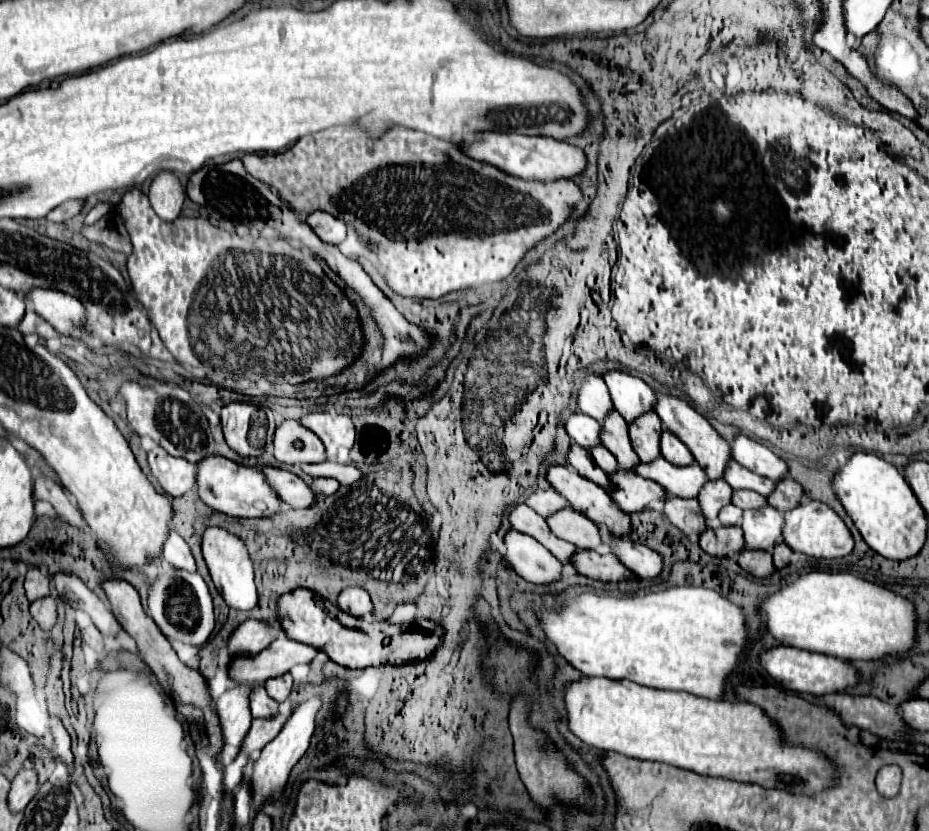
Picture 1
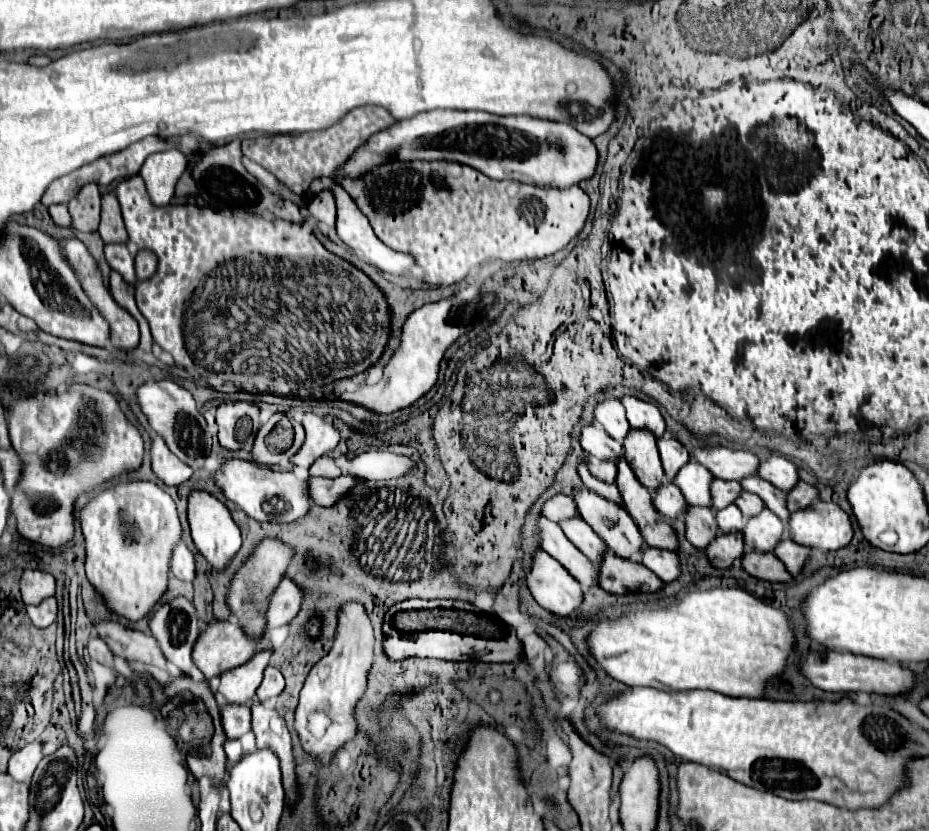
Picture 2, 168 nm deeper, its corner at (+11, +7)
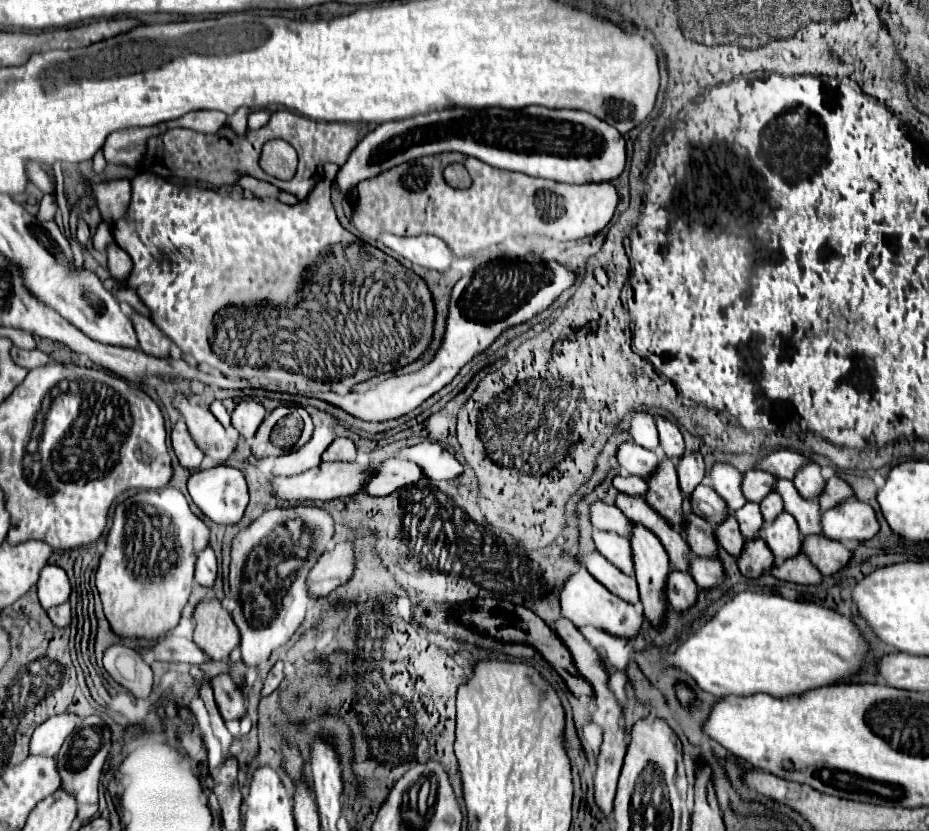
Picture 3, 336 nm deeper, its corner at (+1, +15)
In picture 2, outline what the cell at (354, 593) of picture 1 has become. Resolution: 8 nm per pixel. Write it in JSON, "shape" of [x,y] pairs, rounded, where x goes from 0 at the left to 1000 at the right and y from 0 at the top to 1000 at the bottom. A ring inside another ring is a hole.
{"shape":[[[376,722],[363,736],[363,761],[358,780],[333,809],[318,857],[318,878],[326,900],[343,912],[354,912],[365,898],[382,886],[382,852],[395,830],[395,811],[402,799],[404,763],[389,724]]]}

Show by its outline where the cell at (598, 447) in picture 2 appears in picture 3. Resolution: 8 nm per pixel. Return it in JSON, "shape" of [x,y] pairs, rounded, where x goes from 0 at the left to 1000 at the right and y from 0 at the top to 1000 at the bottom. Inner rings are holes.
{"shape":[[[673,532],[666,537],[664,551],[668,563],[690,573],[692,578],[696,578],[703,570],[703,563],[707,563],[707,554],[712,554],[705,544],[694,542],[688,534],[679,534],[679,532]]]}

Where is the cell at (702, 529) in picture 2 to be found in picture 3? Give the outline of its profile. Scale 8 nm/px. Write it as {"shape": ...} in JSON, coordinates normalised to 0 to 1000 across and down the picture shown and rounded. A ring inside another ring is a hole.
{"shape":[[[783,621],[783,626],[770,635],[770,645],[774,650],[774,655],[787,667],[787,669],[793,669],[798,667],[798,659],[802,657],[802,647],[798,645],[798,638],[795,638],[795,631],[791,626],[791,621]]]}

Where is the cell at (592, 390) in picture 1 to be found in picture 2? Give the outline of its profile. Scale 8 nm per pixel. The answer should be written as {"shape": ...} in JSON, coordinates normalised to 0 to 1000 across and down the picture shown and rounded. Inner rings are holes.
{"shape":[[[664,479],[645,481],[640,486],[638,501],[640,501],[640,508],[645,508],[660,529],[671,532],[671,527],[677,520],[677,508],[675,508],[673,493]]]}

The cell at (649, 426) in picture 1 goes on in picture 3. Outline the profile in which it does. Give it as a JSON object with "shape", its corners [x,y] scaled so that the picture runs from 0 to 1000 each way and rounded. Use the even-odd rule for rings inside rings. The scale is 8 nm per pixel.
{"shape":[[[714,551],[707,568],[699,575],[699,592],[694,602],[699,602],[699,609],[705,616],[712,616],[716,626],[724,633],[737,631],[737,616],[735,616],[735,594],[729,580],[727,558],[720,551]]]}

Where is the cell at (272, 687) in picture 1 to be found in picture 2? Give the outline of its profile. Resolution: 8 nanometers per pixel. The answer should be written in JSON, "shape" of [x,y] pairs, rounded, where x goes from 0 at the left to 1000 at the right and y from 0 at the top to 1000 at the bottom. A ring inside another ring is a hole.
{"shape":[[[287,804],[285,806],[285,816],[281,821],[281,826],[277,828],[277,840],[281,845],[290,845],[294,840],[298,840],[307,828],[307,818],[305,818],[305,811],[298,806],[298,804]]]}

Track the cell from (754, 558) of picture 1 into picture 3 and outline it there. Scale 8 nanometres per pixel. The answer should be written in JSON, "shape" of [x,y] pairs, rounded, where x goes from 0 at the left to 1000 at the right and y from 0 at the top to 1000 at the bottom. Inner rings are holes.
{"shape":[[[860,667],[851,674],[845,674],[841,681],[834,681],[830,686],[830,691],[839,698],[854,700],[854,703],[867,703],[867,705],[886,700],[886,691],[873,679],[873,674],[867,667]]]}

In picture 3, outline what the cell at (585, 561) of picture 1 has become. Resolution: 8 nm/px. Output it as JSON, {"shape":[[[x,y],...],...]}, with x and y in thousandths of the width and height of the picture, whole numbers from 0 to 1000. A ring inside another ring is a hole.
{"shape":[[[724,686],[720,691],[718,722],[720,722],[724,734],[740,736],[750,724],[750,712],[752,712],[752,708],[742,691],[731,688],[731,686]]]}

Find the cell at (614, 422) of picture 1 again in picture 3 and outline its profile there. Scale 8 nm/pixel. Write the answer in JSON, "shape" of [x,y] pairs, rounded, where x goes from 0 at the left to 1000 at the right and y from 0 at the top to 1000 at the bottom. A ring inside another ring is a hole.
{"shape":[[[742,616],[740,619],[740,628],[735,633],[735,645],[742,655],[742,659],[746,662],[746,667],[750,669],[772,669],[774,655],[772,647],[767,645],[767,633],[763,628],[759,628],[755,621]]]}

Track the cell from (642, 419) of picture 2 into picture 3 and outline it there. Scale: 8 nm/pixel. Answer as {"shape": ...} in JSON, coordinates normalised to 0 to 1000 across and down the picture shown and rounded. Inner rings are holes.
{"shape":[[[707,503],[705,508],[707,508],[712,539],[714,539],[716,549],[720,554],[733,554],[733,549],[737,546],[737,532],[735,532],[735,525],[733,525],[731,515],[716,503]]]}

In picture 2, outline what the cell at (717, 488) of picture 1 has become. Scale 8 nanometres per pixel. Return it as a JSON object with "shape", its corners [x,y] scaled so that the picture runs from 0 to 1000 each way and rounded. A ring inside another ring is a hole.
{"shape":[[[767,575],[763,587],[765,587],[765,611],[767,614],[776,614],[783,606],[791,604],[791,599],[798,592],[798,585],[793,580],[780,580],[774,575]]]}

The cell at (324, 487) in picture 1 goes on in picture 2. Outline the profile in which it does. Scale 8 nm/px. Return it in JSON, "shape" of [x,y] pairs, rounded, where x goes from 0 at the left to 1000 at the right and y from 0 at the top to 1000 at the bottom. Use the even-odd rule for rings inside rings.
{"shape":[[[343,551],[343,554],[339,554],[339,558],[335,558],[333,570],[346,573],[346,575],[363,575],[363,573],[367,573],[367,566],[354,551]]]}

